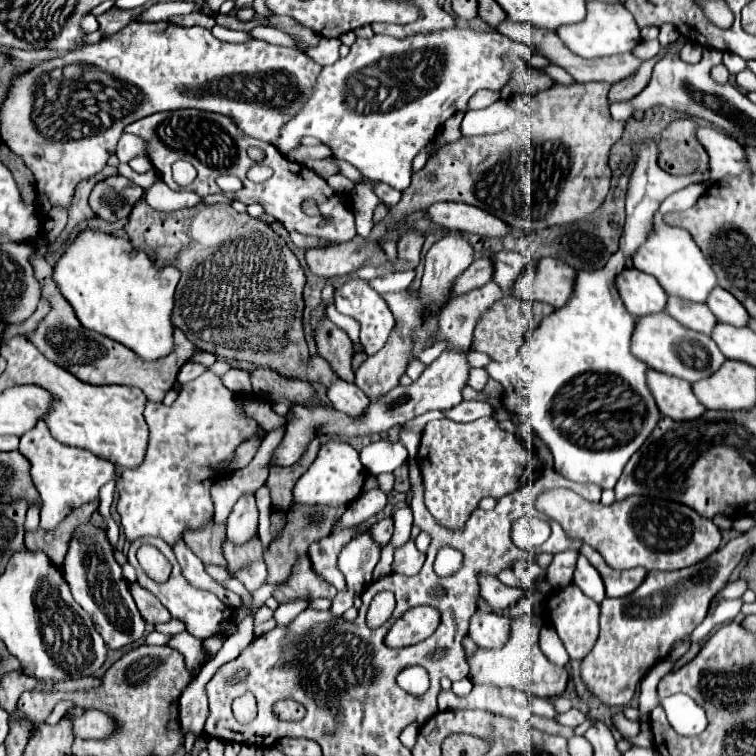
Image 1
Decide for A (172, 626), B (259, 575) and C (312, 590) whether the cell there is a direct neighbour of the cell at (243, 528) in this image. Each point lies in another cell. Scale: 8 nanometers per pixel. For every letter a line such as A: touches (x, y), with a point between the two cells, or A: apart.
A: apart
B: apart
C: apart

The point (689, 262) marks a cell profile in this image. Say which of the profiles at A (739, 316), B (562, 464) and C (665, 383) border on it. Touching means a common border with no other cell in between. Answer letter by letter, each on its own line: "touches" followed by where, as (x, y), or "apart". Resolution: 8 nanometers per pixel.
A: touches (711, 294)
B: touches (648, 236)
C: apart

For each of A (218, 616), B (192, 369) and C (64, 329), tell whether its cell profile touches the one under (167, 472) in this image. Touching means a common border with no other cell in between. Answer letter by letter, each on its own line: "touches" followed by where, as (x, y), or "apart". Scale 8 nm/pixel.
A: touches (153, 536)
B: touches (194, 378)
C: touches (154, 401)

